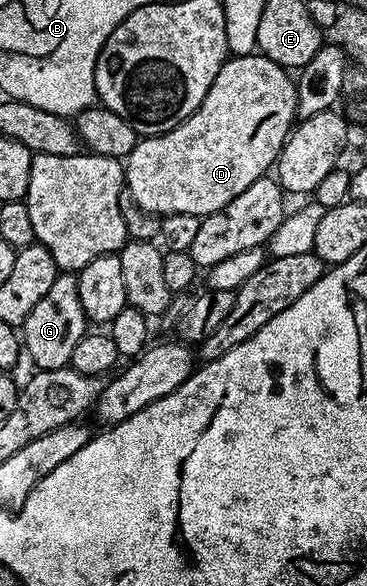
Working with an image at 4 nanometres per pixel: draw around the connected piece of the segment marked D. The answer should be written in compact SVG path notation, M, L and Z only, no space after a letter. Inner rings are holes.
M259 53L232 55L225 59L223 65L220 66L218 77L214 77L202 105L193 115L186 117L186 121L182 121L174 129L170 129L166 133L141 138L137 142L136 148L127 155L124 163L124 182L137 205L142 210L159 217L173 215L174 213L194 213L203 217L222 209L222 205L230 205L230 201L234 201L234 197L238 197L238 193L242 193L242 189L250 189L250 185L254 185L254 181L265 178L273 170L276 159L280 156L280 150L284 147L285 141L288 140L288 136L297 122L296 79L288 75L291 74L285 68L280 67L277 63L270 61Z

